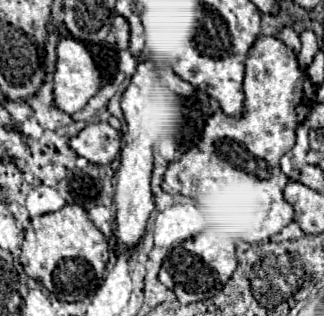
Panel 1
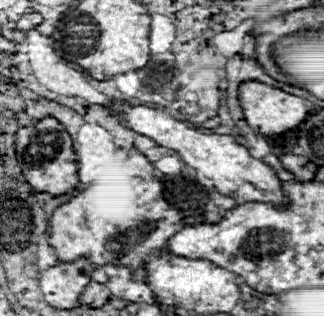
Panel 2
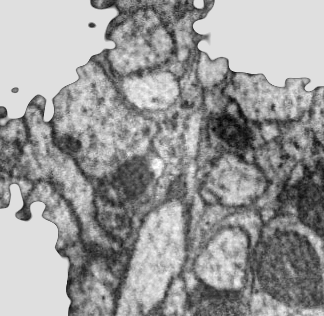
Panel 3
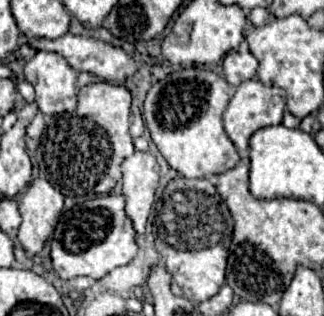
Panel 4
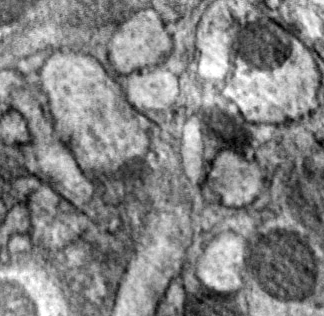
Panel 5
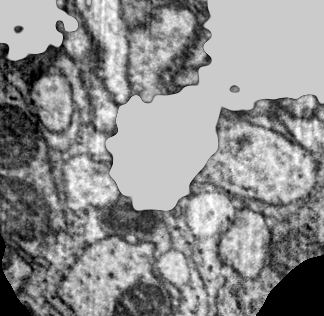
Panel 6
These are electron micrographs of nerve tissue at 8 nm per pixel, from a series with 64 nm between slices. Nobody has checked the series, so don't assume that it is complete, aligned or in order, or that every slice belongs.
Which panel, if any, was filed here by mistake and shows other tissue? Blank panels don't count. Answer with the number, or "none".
4

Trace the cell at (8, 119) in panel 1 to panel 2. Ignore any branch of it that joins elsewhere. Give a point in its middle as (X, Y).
(285, 4)

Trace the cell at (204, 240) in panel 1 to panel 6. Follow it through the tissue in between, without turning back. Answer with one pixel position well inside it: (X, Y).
(242, 246)

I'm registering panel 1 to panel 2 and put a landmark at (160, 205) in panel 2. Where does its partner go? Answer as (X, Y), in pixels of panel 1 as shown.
(207, 145)

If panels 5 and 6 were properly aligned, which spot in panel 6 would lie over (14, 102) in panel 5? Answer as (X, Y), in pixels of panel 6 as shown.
(316, 123)

